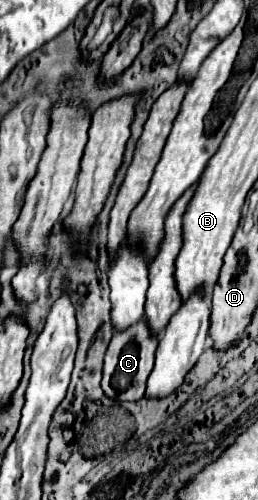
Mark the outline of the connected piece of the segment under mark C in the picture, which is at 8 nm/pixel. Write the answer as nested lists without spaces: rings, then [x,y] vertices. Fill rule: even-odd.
[[[145,317],[143,321],[137,321],[137,325],[131,325],[129,329],[123,329],[121,333],[115,333],[109,349],[105,353],[105,367],[103,367],[103,379],[101,387],[107,397],[115,401],[137,401],[145,395],[145,383],[153,369],[155,349],[159,339],[145,329]]]

